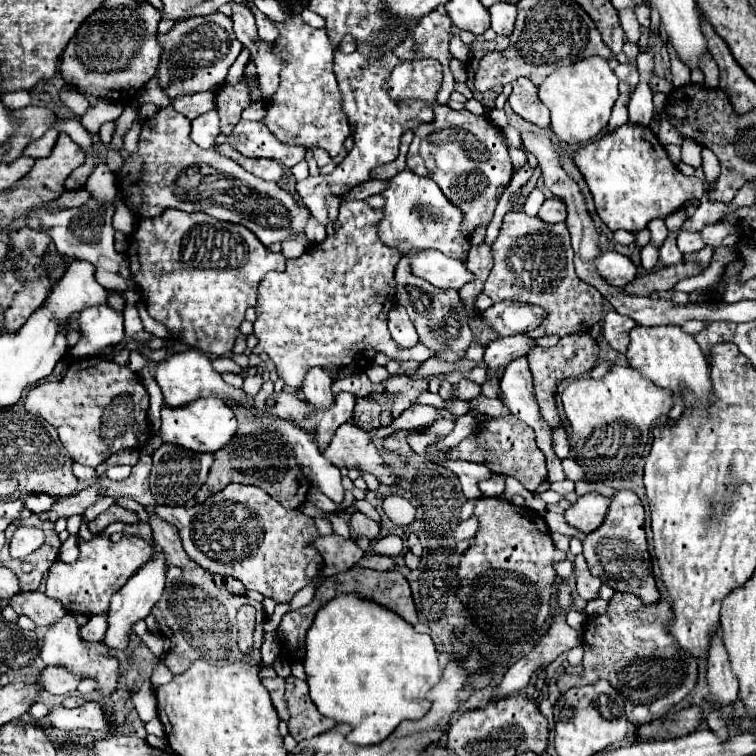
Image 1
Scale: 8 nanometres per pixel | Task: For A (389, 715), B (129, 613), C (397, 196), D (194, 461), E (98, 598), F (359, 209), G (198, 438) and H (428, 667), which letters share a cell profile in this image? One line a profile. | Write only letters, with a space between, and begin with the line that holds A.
A H
B
C
D
E
F
G

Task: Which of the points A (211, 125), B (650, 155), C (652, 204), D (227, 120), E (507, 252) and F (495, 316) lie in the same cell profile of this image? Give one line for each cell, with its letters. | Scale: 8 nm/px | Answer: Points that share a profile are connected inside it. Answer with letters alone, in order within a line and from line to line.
A
B C
D
E
F

